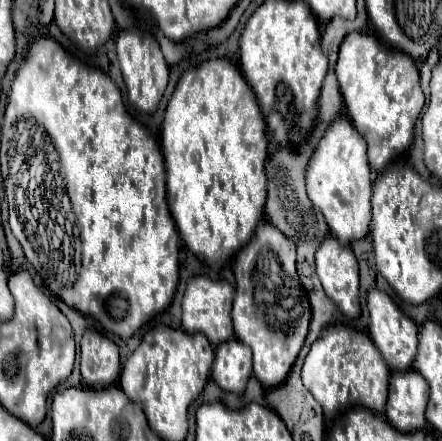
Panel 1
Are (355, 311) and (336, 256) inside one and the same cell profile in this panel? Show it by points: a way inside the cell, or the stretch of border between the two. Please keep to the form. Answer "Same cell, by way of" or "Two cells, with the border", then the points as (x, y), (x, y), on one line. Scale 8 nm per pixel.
Same cell, by way of (354, 280), (346, 277)

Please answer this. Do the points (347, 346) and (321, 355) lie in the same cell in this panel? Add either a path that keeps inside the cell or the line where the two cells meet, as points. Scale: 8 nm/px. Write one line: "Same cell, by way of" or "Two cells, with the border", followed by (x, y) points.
Same cell, by way of (335, 336)

